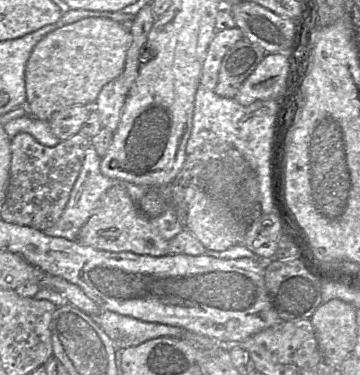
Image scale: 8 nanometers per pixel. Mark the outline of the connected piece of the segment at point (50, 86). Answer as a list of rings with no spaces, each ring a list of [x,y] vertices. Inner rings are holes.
[[[87,17],[57,28],[45,35],[33,48],[25,67],[26,107],[28,115],[49,120],[59,111],[75,105],[93,106],[100,90],[124,71],[132,34],[120,23],[108,18]]]

